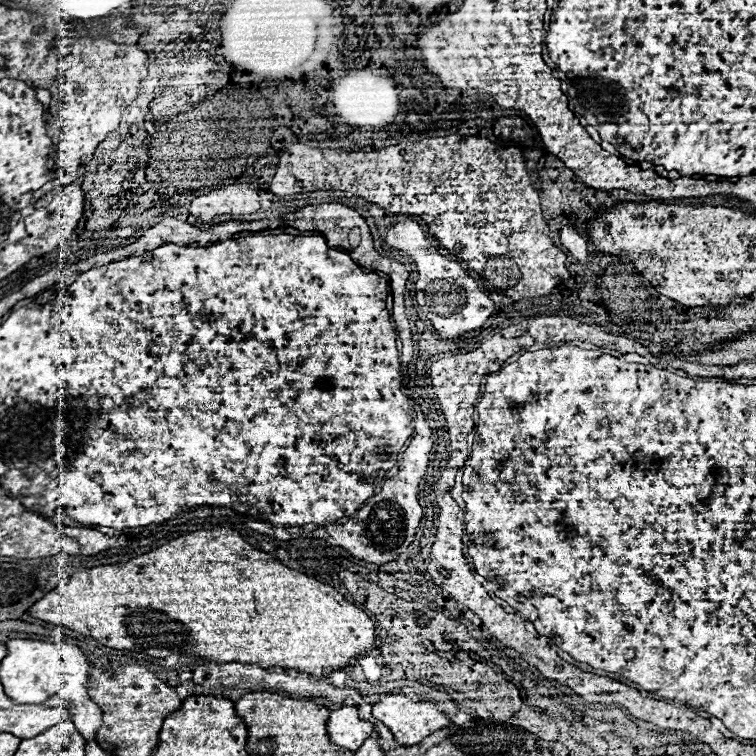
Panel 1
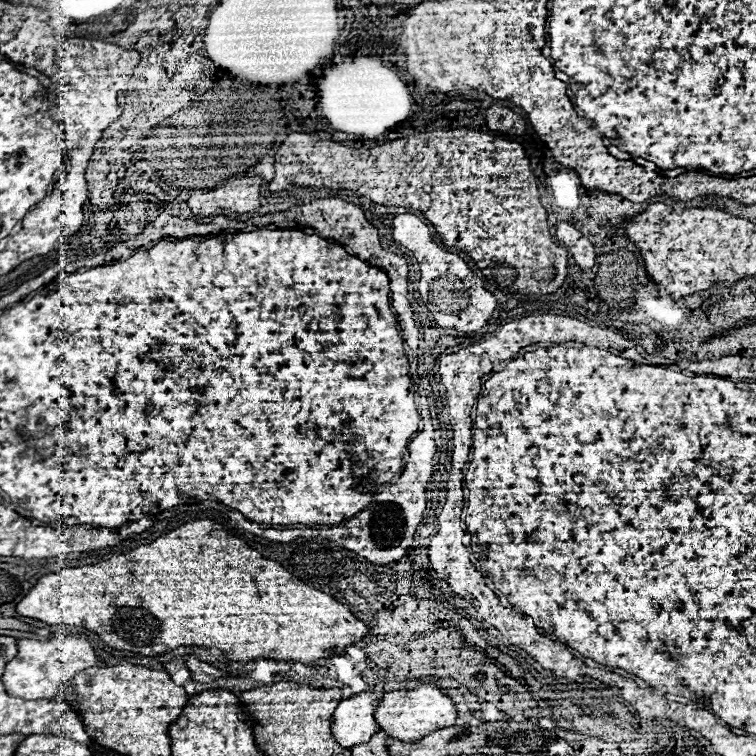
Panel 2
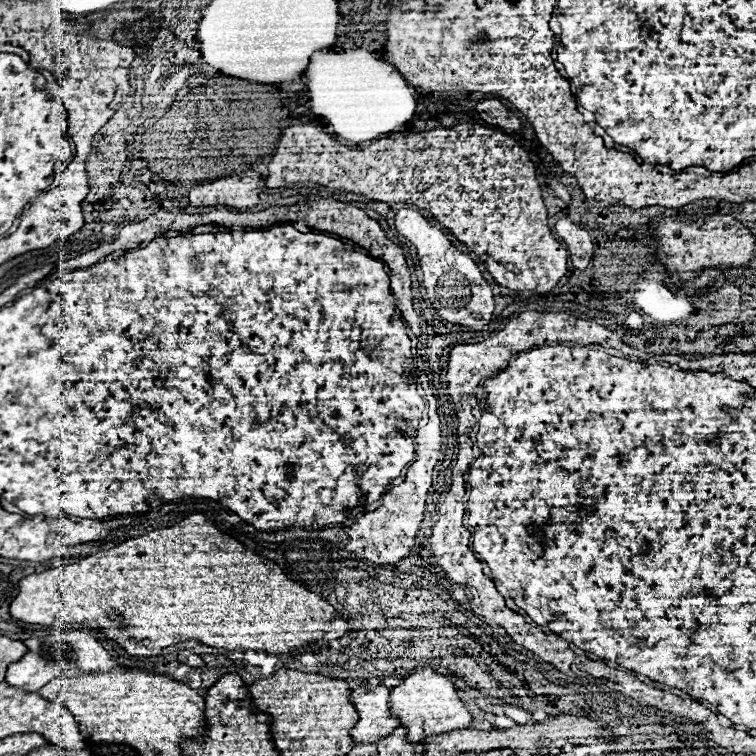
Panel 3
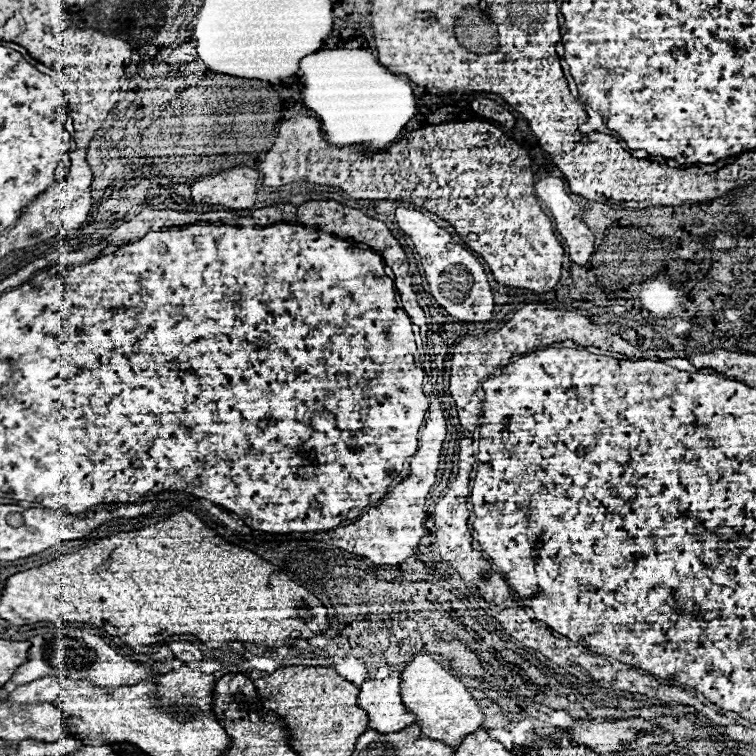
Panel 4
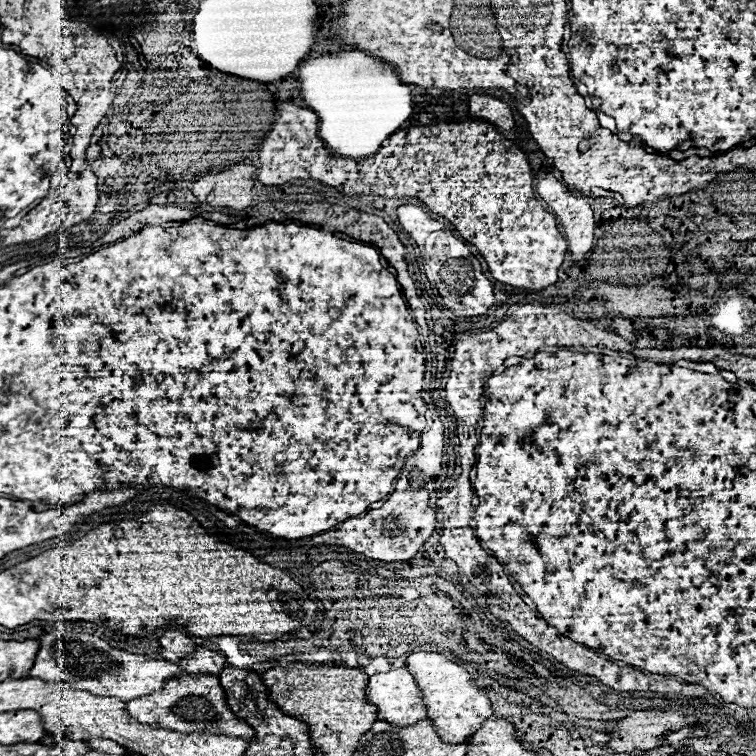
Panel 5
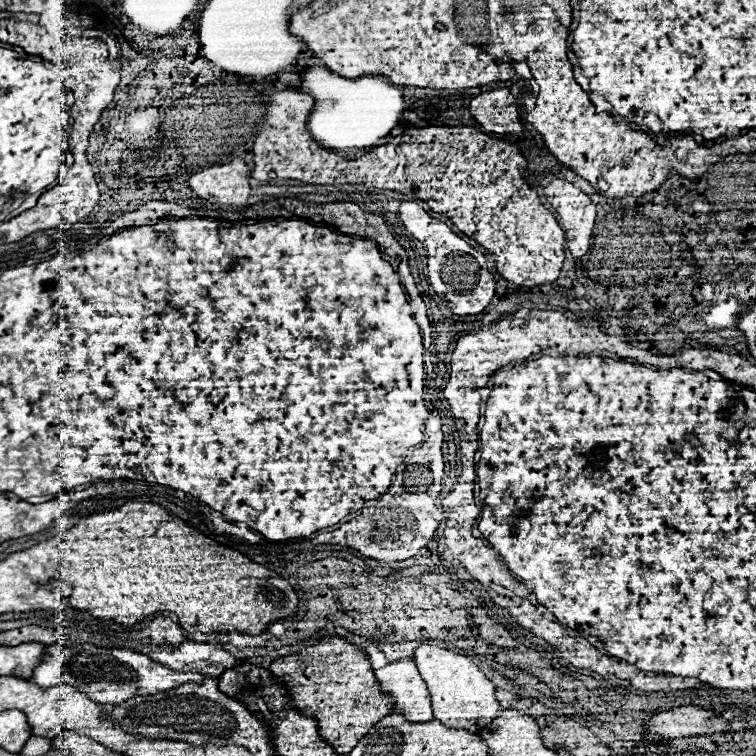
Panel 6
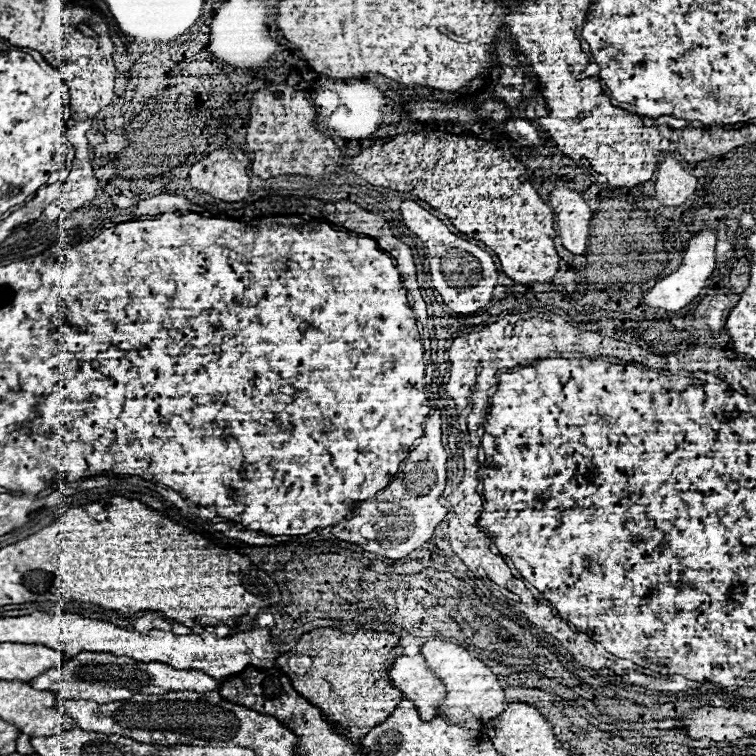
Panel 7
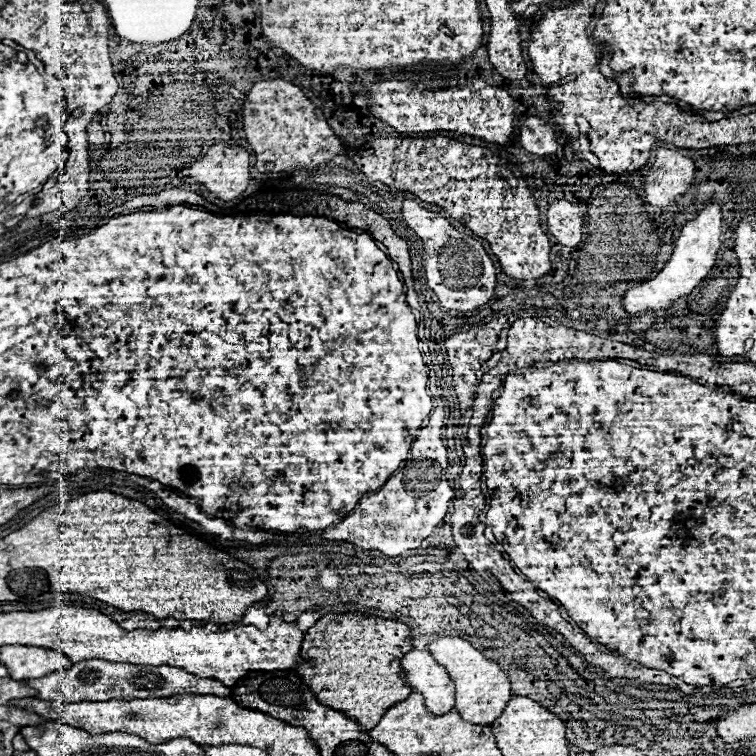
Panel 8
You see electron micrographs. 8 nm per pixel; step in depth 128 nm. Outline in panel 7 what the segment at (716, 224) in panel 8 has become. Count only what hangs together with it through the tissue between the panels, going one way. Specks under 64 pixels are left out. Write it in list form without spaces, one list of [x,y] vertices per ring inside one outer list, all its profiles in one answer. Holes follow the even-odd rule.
[[[712,230],[698,232],[688,242],[688,248],[684,250],[684,260],[682,260],[680,270],[670,274],[670,276],[666,276],[664,280],[658,280],[656,286],[644,294],[646,304],[652,306],[652,308],[662,308],[662,310],[670,310],[670,312],[672,310],[680,310],[686,304],[690,304],[700,294],[700,290],[706,286],[706,280],[710,278],[710,274],[712,274],[712,270],[716,266],[714,244],[716,244],[716,232],[712,232]]]

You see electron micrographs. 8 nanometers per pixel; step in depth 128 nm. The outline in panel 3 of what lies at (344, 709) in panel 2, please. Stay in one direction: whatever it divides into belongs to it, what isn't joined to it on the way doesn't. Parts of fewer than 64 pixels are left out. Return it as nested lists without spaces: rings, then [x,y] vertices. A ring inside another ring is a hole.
[[[362,686],[352,690],[350,702],[358,712],[358,722],[350,730],[352,740],[358,742],[374,742],[388,736],[394,728],[400,726],[398,718],[390,716],[388,712],[388,694],[390,688],[378,686]]]

